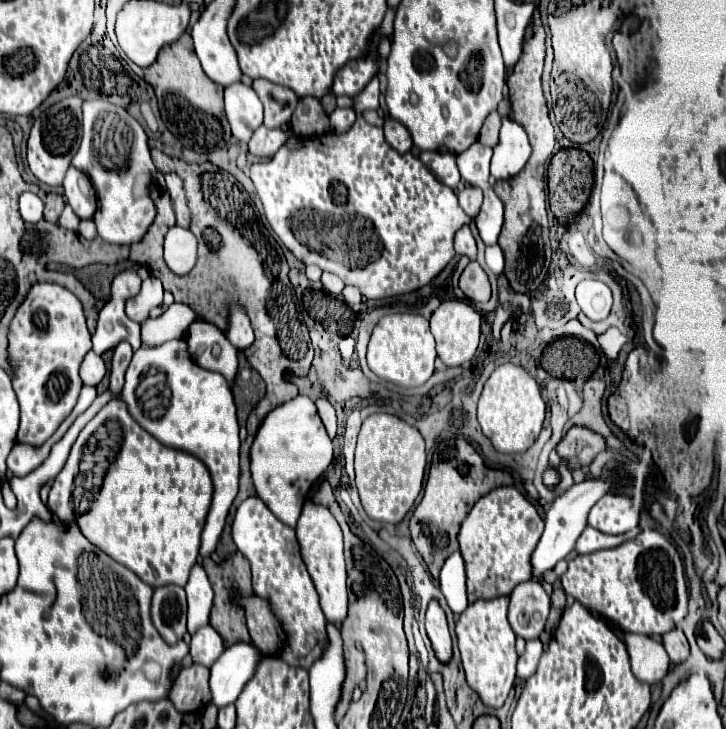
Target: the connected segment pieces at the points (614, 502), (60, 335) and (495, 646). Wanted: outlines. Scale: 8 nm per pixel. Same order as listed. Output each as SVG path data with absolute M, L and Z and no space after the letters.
M606 495L592 507L588 525L608 535L620 535L638 525L638 511L632 507L630 497Z
M56 283L32 285L8 327L12 387L20 403L18 443L40 447L70 415L82 389L78 367L90 349L90 331L78 297Z
M508 597L498 599L478 599L468 605L468 609L456 621L458 649L462 653L462 665L466 671L468 685L480 695L482 703L488 707L502 707L516 679L516 635L506 619Z

